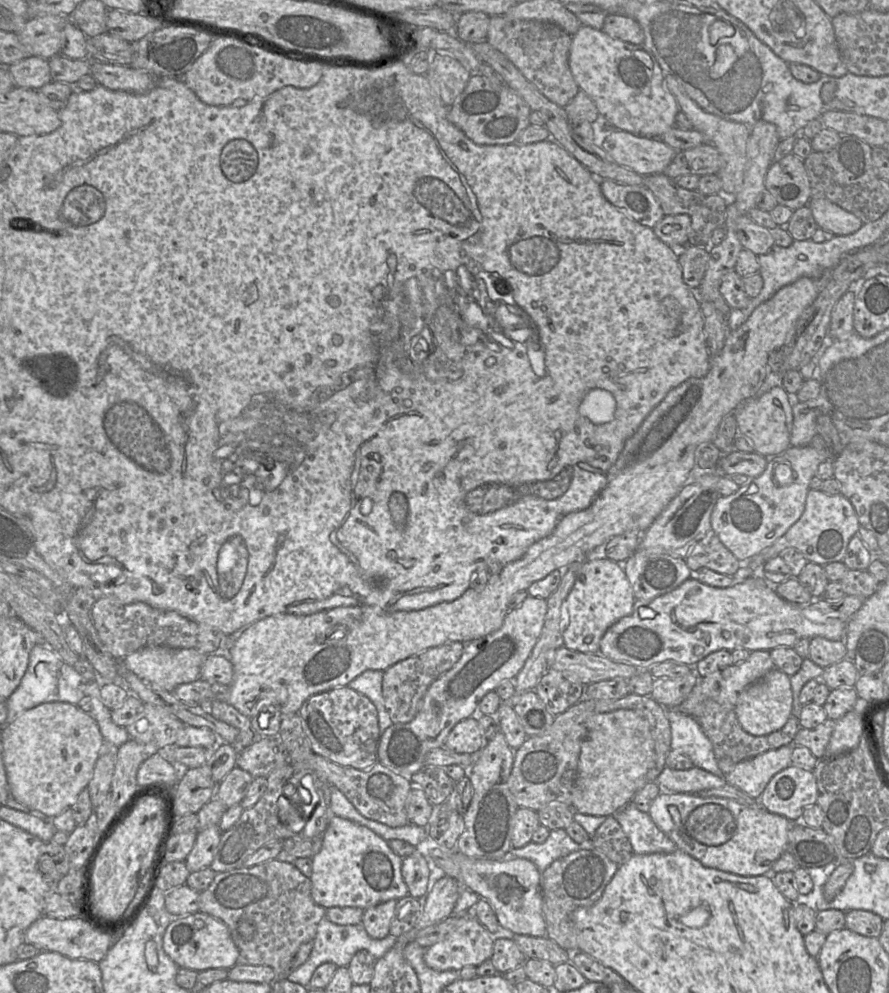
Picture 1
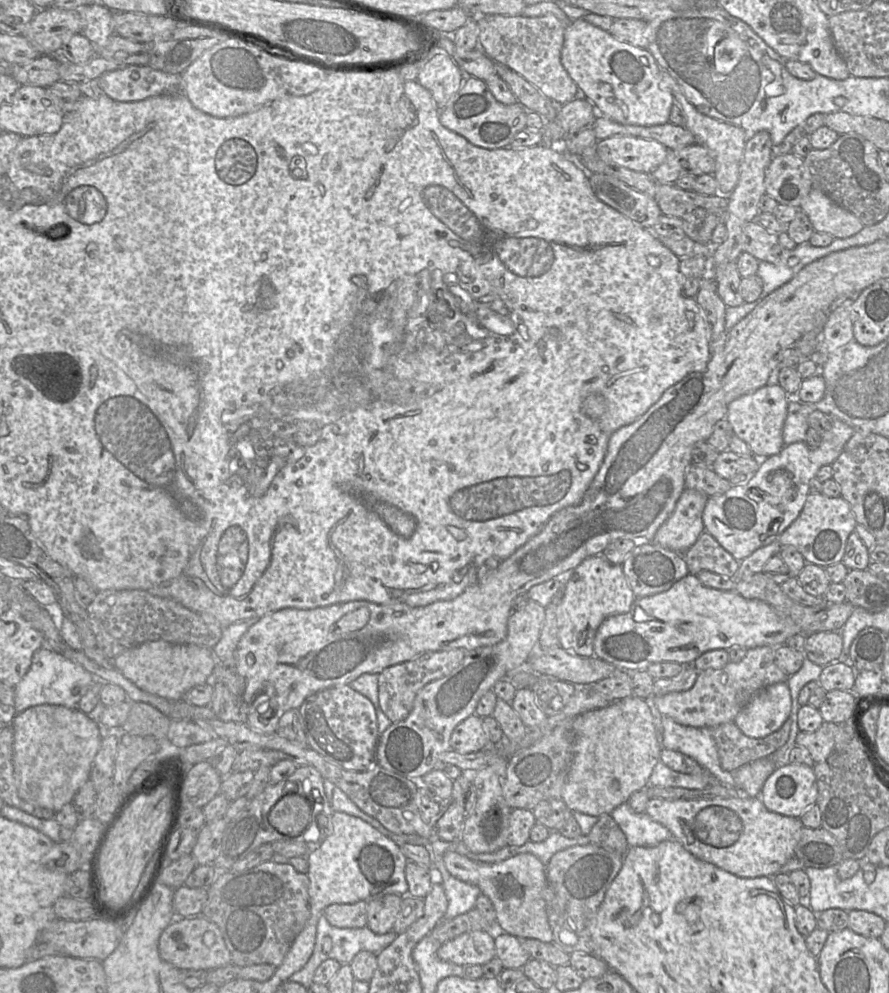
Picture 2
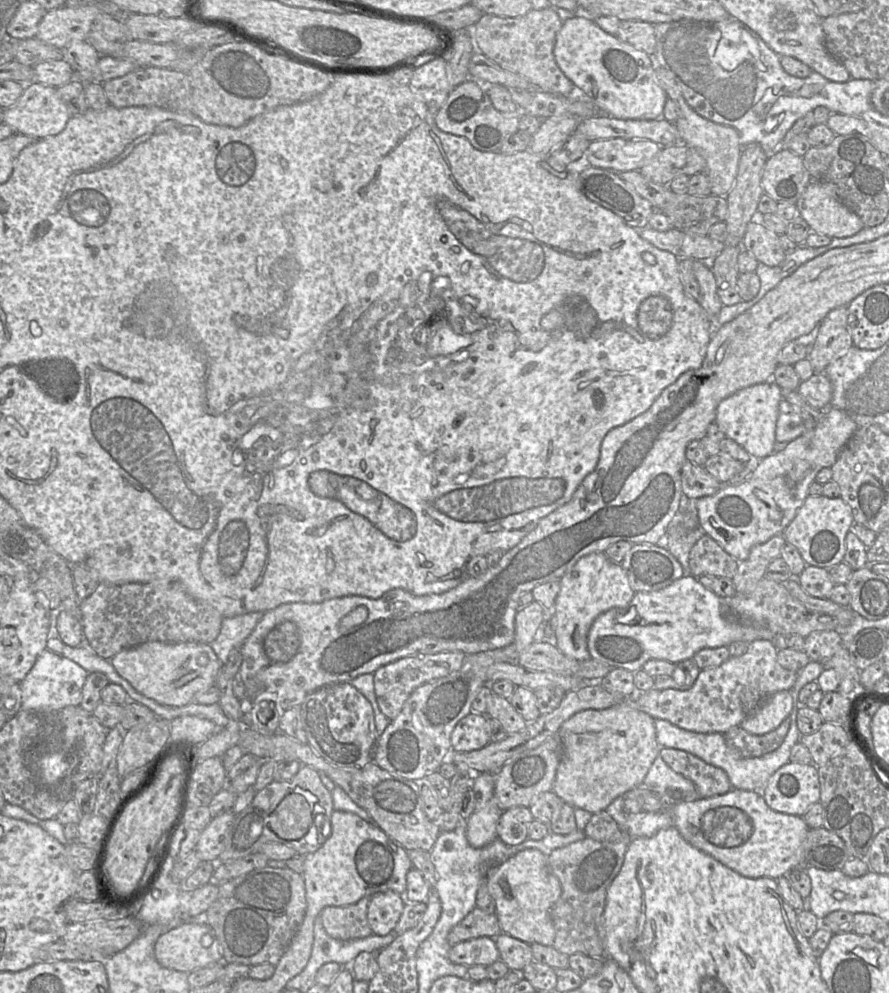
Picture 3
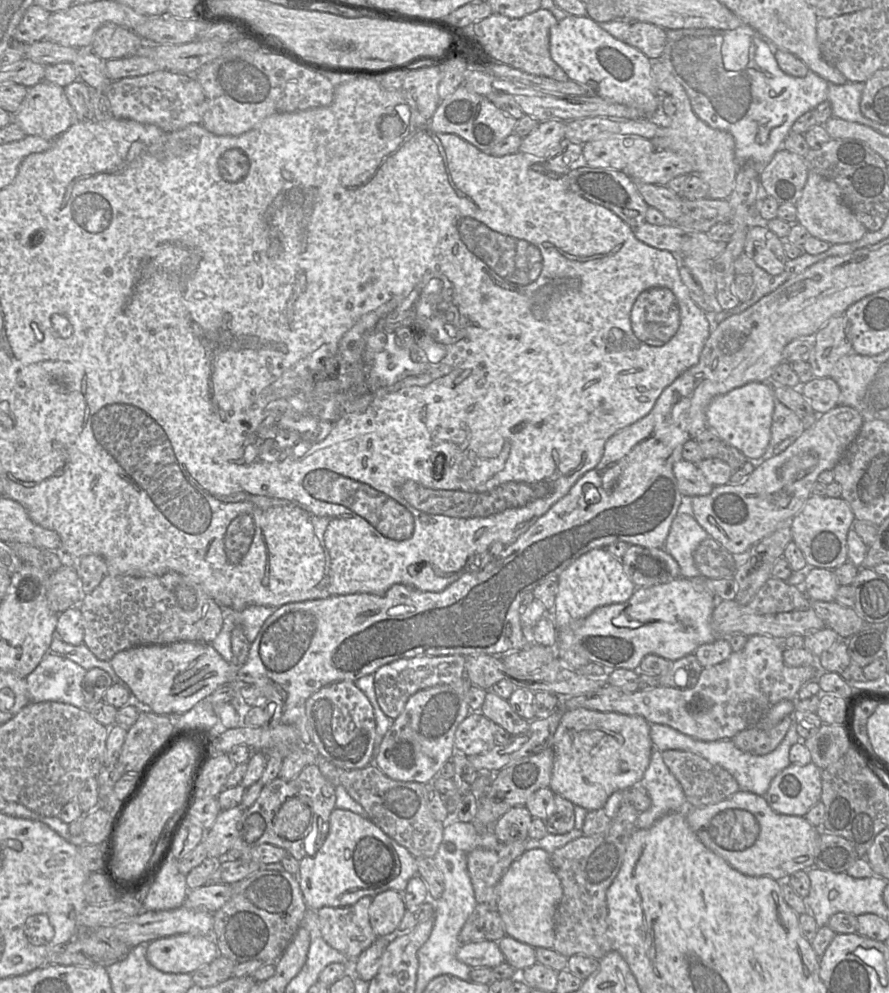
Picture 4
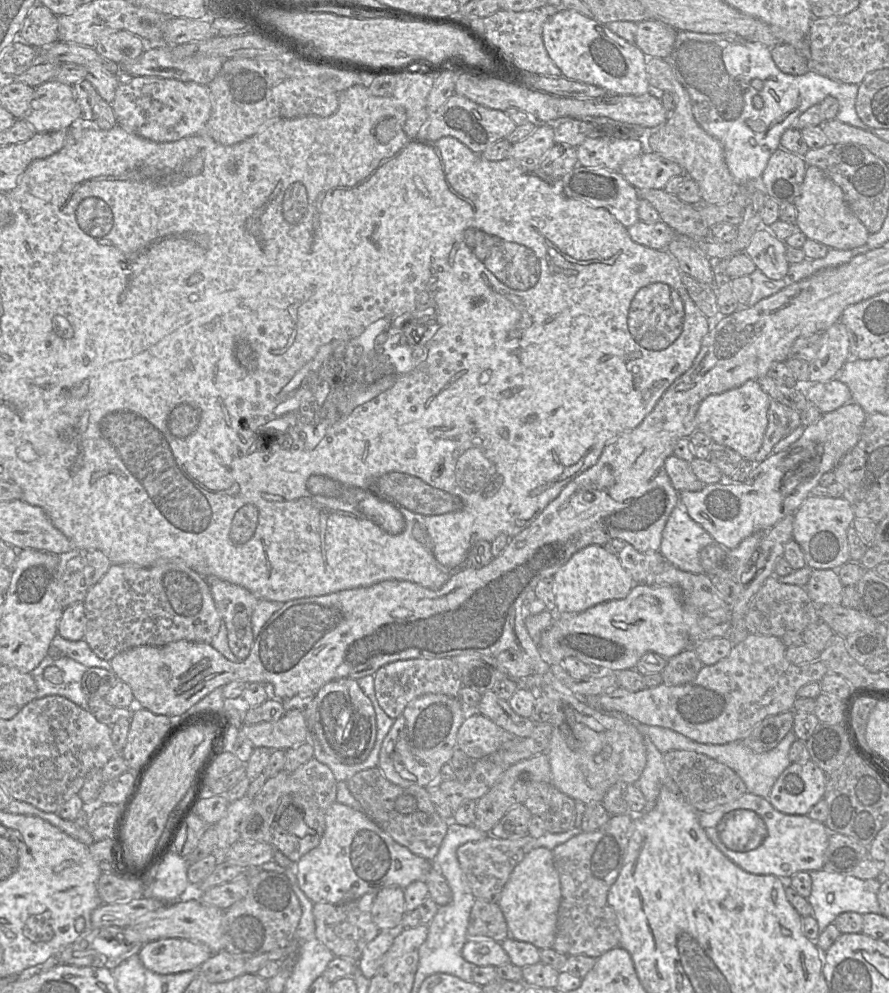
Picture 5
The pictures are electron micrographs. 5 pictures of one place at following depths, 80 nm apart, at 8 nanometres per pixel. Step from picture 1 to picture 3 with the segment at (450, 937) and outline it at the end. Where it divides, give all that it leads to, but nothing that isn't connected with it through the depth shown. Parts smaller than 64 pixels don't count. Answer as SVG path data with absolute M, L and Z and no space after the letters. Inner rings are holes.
M482 936L451 946L449 959L455 964L490 966L500 959L494 937Z

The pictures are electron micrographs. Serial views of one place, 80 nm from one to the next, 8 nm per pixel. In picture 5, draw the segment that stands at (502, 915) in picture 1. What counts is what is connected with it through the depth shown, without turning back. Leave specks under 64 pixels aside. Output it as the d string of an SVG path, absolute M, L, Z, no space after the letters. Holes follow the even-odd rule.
M538 847L532 849L515 866L502 889L498 905L504 914L511 937L529 942L539 949L547 949L553 948L556 938L560 902L561 886L553 852L545 847Z

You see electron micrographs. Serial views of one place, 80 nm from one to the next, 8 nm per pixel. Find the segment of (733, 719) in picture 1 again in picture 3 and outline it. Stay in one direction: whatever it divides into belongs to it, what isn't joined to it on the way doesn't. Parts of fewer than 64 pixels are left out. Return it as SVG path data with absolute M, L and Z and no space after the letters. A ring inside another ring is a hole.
M790 715L773 731L763 735L751 734L740 726L724 733L727 747L744 758L756 758L773 752L783 743L789 727Z

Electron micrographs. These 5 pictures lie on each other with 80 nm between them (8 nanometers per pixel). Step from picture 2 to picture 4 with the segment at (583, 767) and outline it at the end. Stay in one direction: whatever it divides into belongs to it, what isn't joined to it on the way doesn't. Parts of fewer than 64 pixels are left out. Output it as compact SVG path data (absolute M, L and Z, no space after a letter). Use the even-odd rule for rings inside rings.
M585 708L566 711L552 741L551 790L587 811L604 808L611 794L639 786L649 766L653 744L650 724L641 716Z

